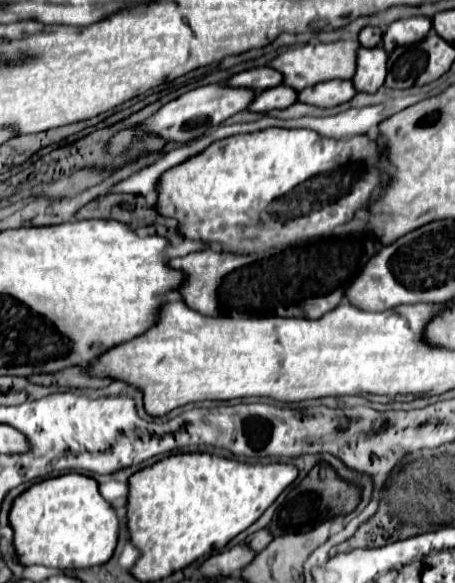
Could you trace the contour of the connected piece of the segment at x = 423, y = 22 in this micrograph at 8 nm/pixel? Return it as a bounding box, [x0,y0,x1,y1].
[383,16,431,52]

